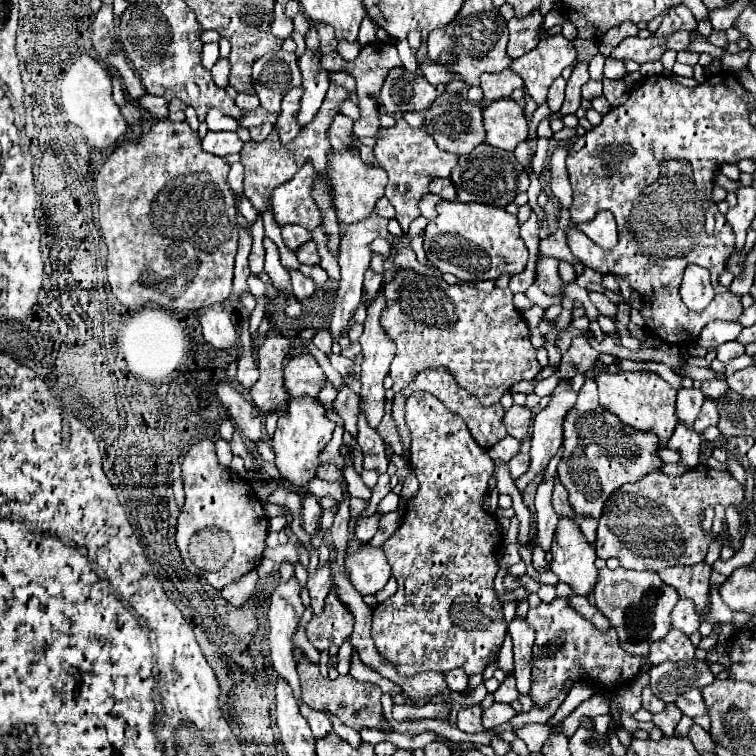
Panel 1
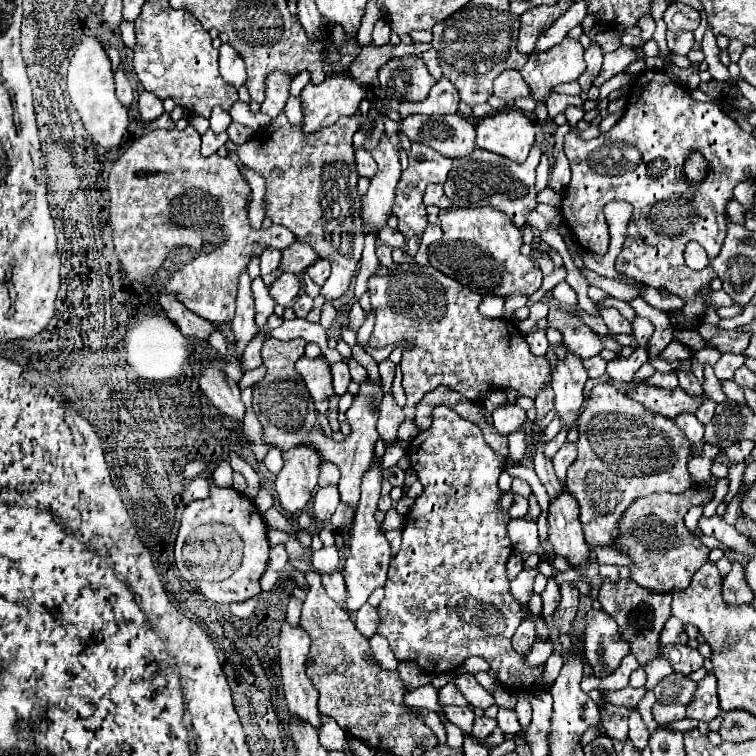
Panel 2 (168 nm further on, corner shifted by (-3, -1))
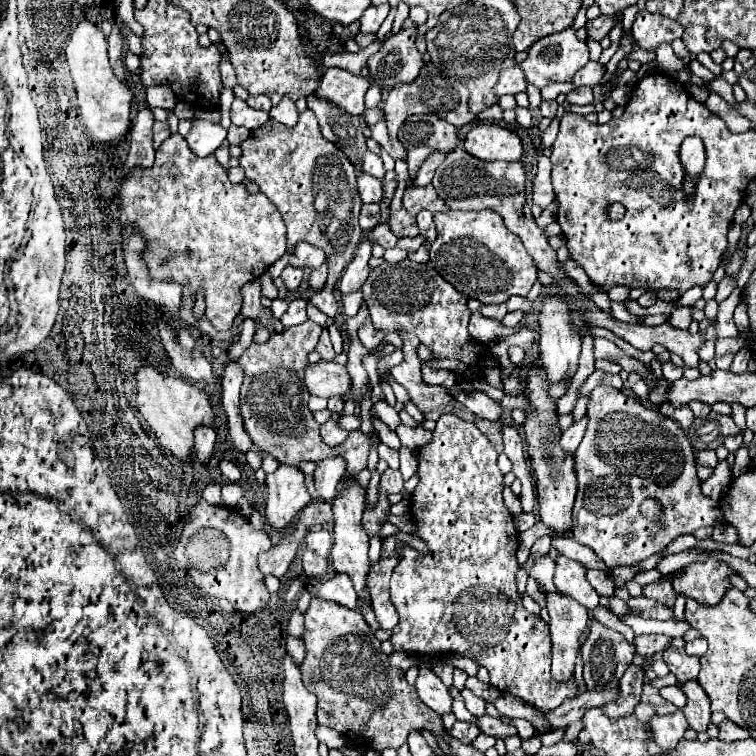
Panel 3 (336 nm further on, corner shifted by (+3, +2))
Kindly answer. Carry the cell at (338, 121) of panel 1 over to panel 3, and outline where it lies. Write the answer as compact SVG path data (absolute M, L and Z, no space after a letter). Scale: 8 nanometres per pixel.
M361 171L357 175L357 185L359 185L359 193L361 193L361 199L363 203L379 203L381 201L381 195L383 195L383 189L381 189L381 181L365 171Z

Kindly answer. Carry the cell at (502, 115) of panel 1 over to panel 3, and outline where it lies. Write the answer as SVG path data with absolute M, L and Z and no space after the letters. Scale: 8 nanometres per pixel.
M475 123L463 147L483 161L519 161L523 157L523 143L517 131L493 123Z

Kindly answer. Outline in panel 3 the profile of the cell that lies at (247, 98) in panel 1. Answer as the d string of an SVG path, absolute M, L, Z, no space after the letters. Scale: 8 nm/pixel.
M239 97L233 99L233 105L231 105L231 121L233 121L233 125L245 127L245 129L249 129L249 131L255 131L255 129L259 129L263 123L267 123L267 119L269 119L269 113L251 109L251 107L249 107L243 99L239 99Z

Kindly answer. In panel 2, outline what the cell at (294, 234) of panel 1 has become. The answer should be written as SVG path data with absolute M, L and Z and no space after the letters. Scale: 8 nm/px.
M293 242L289 248L283 250L283 268L269 274L269 276L263 276L263 282L265 286L269 288L277 276L285 274L285 272L293 272L293 274L301 274L305 272L311 264L315 264L319 260L317 252L313 248L309 248L309 244L299 244L299 242Z

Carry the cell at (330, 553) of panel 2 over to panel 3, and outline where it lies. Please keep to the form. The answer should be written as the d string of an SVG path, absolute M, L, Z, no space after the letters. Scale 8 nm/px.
M327 529L311 531L305 537L305 545L307 545L307 549L319 553L321 557L327 557L329 555L329 549L331 549L331 533Z

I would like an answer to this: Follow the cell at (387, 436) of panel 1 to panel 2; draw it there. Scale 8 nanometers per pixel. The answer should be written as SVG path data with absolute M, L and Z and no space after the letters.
M401 264L387 276L369 278L371 306L375 310L375 328L369 340L371 348L385 348L401 340L413 340L413 350L403 350L403 390L407 404L403 408L407 420L415 418L415 408L423 394L437 386L447 386L469 400L483 400L487 392L513 388L521 396L537 398L549 380L549 360L529 352L527 342L517 326L479 314L481 294L471 292L457 280L441 274L433 266Z

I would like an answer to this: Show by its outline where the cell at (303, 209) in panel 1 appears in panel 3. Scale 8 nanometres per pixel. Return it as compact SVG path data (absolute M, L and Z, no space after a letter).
M173 133L157 149L157 157L151 169L133 167L117 185L117 205L121 213L121 229L145 237L145 249L141 253L149 275L157 281L175 281L179 285L191 285L193 295L203 287L207 303L207 319L213 327L227 331L241 309L241 287L255 277L259 279L265 267L273 265L285 251L285 225L275 205L261 192L249 193L245 183L231 183L223 165L215 155L197 157L191 153L187 141Z

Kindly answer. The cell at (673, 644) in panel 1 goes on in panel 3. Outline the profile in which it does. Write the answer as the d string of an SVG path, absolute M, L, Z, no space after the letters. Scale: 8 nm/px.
M685 649L663 651L663 661L669 665L669 671L679 679L679 683L695 679L699 673L699 659L693 655L687 655Z

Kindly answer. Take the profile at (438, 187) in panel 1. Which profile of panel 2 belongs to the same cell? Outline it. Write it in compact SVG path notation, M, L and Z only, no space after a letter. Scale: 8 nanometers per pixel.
M429 184L429 188L423 194L423 202L439 206L441 210L449 210L451 208L451 200L445 196L443 186L439 186L439 184Z

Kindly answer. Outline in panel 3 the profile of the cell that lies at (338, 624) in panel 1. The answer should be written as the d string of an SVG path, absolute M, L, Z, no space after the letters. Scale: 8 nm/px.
M313 597L305 613L303 641L305 641L305 659L301 663L303 683L319 699L317 705L319 725L339 731L349 743L353 743L353 747L373 749L377 753L389 747L399 749L407 741L407 735L419 729L429 729L435 733L437 739L441 739L445 731L441 717L437 713L431 713L431 709L423 705L423 701L419 701L419 695L415 693L415 687L407 683L405 673L389 665L387 655L383 655L381 651L381 641L375 639L371 627L365 623L359 611L343 609L331 601Z

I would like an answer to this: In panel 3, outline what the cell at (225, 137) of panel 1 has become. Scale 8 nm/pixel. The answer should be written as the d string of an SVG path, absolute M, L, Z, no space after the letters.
M195 119L185 139L193 153L197 153L199 157L207 157L225 141L225 137L227 137L227 131L221 125L203 121L203 119Z

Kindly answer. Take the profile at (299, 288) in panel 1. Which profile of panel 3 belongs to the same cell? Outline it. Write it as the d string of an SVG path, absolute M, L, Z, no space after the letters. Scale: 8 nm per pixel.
M295 299L289 303L289 309L285 311L285 315L281 317L283 327L293 327L293 325L301 325L303 321L307 321L307 311L305 311L305 299Z

